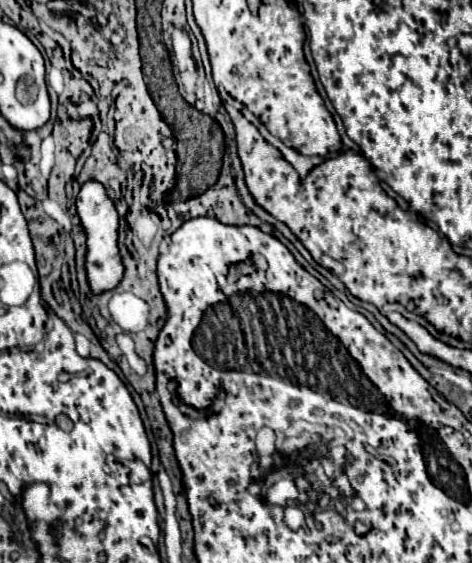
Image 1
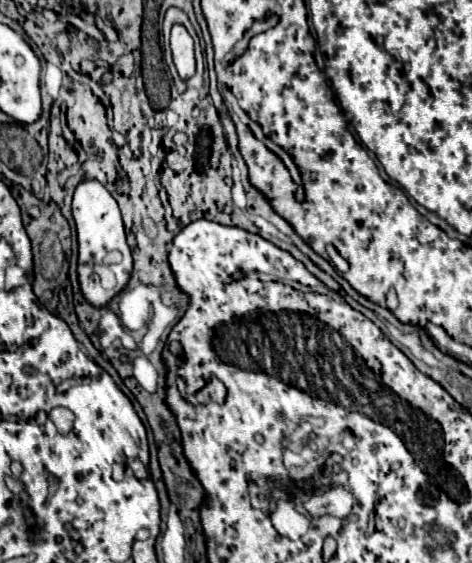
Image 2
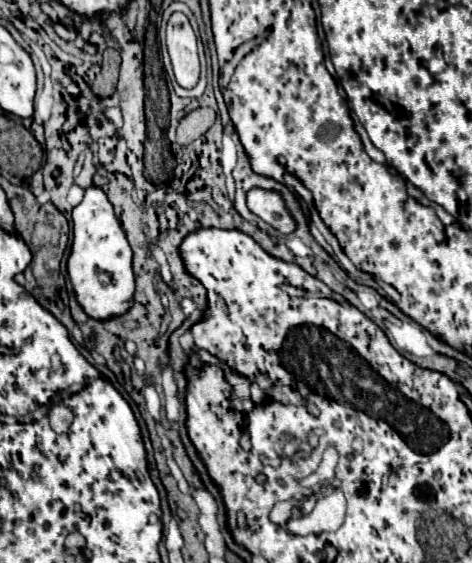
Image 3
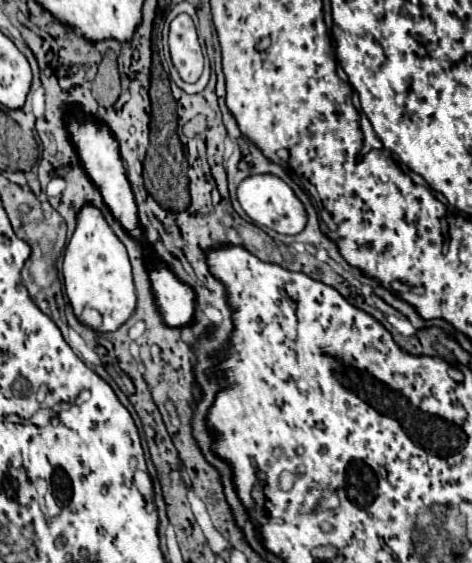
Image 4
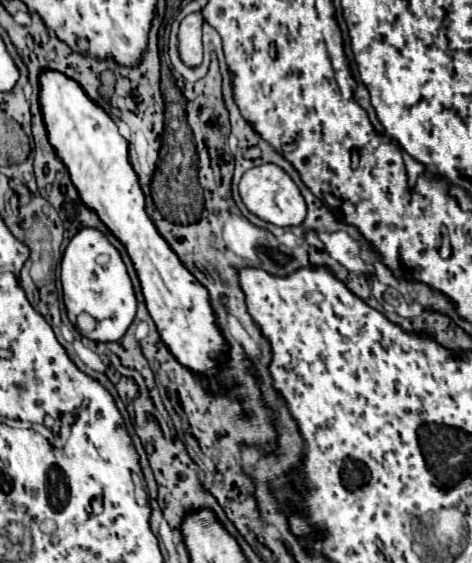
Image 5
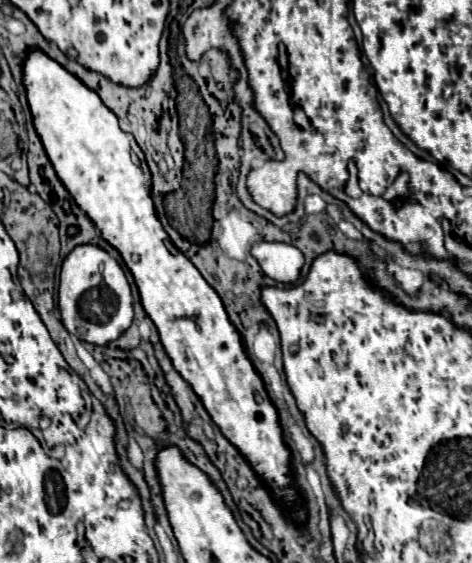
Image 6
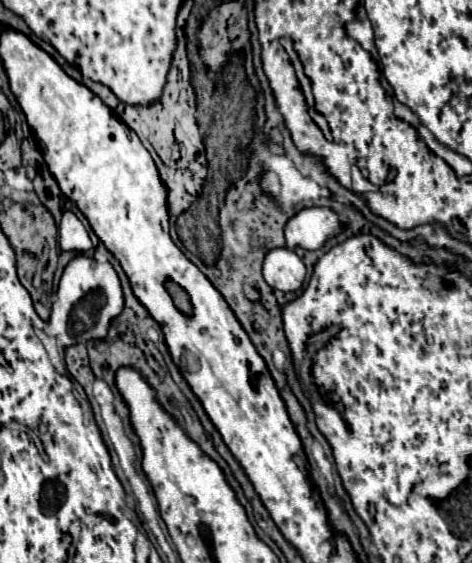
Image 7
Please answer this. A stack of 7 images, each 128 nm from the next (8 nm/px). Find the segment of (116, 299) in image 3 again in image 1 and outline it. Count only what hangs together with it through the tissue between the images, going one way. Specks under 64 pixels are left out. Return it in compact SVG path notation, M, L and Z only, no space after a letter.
M88 182L82 186L78 198L76 198L76 208L84 226L84 232L88 236L88 254L86 254L86 272L88 272L88 282L92 292L100 294L104 290L114 288L121 281L124 274L124 266L121 256L118 256L118 214L112 204L112 200L106 196L106 190L98 182Z

